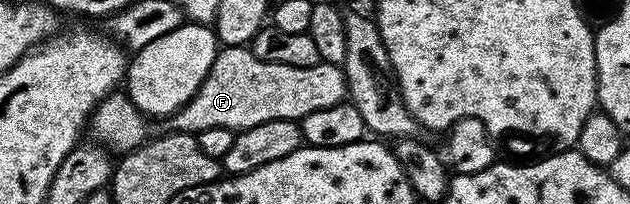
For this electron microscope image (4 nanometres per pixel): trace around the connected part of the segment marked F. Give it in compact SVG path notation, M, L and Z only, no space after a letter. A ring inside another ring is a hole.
M248 46L225 47L218 50L215 61L209 70L209 76L199 85L195 94L171 116L171 127L174 131L196 133L203 129L226 127L234 133L245 131L255 125L263 125L276 119L304 119L307 113L315 109L327 109L346 98L345 73L340 66L319 62L313 67L296 67L295 65L275 65L259 61Z

